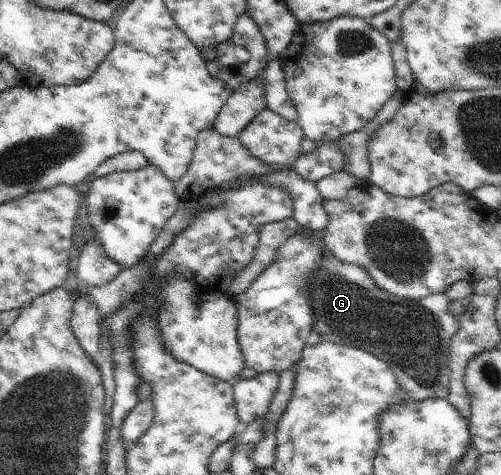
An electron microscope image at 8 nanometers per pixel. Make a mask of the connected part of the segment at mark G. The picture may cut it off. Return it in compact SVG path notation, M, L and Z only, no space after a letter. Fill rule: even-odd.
M324 251L319 261L319 268L314 270L309 281L309 299L315 314L314 331L326 342L355 346L381 360L395 373L397 382L406 389L408 400L424 401L428 398L447 398L449 377L451 374L447 353L452 335L458 331L459 321L451 312L451 299L444 294L434 294L425 299L402 299L377 288L373 279L356 264L345 264L330 252Z

